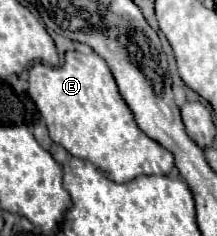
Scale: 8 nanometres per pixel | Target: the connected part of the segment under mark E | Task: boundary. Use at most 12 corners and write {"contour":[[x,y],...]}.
{"contour":[[96,55],[30,69],[50,137],[116,183],[170,175]]}

